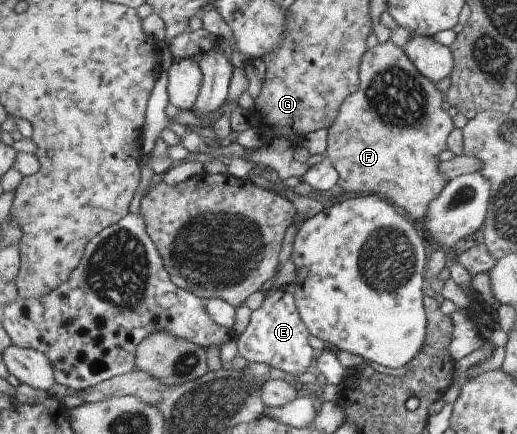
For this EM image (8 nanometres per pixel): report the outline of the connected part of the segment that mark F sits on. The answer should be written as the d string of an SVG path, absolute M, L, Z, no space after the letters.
M390 40L372 48L364 58L361 70L360 92L347 98L347 102L340 113L339 120L329 129L328 158L336 165L336 168L341 174L340 185L344 192L354 192L358 196L362 196L363 194L366 194L366 196L368 196L368 194L378 194L378 196L383 196L386 200L390 200L396 208L404 208L412 218L416 218L416 222L422 223L424 216L428 214L428 206L436 200L436 196L441 194L444 190L444 186L448 184L448 180L446 180L446 178L438 172L438 168L436 168L436 166L438 166L438 158L436 158L436 156L438 156L438 152L446 150L446 140L448 140L448 136L451 136L452 128L454 128L452 118L450 118L450 116L444 112L444 108L442 108L442 92L434 86L432 80L420 74L415 64L408 60L408 55L404 54L404 50L402 50L400 46L396 46L396 42Z

